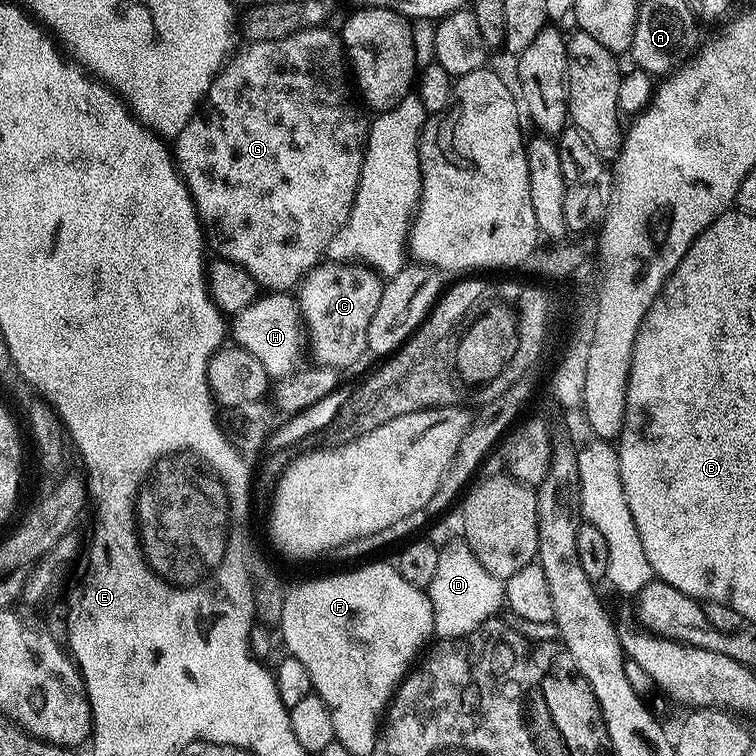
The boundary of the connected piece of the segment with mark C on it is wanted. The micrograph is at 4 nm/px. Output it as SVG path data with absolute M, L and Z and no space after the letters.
M325 262L311 268L298 285L298 309L306 344L312 347L312 356L322 368L345 370L360 355L368 352L370 318L382 299L385 281L380 272L364 262Z

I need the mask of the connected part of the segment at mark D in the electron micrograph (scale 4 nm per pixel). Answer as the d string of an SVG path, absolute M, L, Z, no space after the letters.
M463 538L448 540L439 545L438 570L426 585L428 601L434 614L434 632L437 637L451 638L470 634L479 624L495 617L496 610L505 603L504 584L474 558L474 550Z

